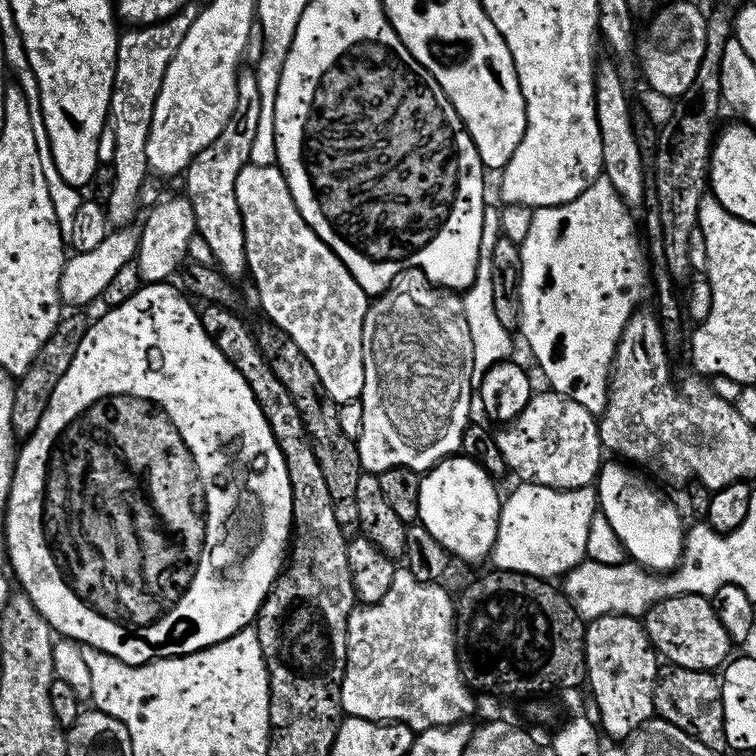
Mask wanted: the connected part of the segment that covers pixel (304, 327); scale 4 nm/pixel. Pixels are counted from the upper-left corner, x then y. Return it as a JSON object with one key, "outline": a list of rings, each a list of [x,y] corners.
{"outline":[[[247,163],[241,168],[236,197],[244,223],[248,272],[256,283],[263,315],[294,338],[298,350],[318,372],[330,399],[338,405],[359,400],[364,385],[362,326],[370,303],[368,293],[358,286],[338,254],[310,230],[275,163]]]}

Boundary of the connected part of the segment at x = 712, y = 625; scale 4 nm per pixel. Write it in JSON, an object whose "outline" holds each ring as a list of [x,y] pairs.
{"outline":[[[698,594],[665,595],[651,605],[642,617],[648,641],[661,657],[668,659],[669,665],[686,670],[712,672],[719,669],[729,659],[728,651],[734,648],[732,639],[726,634],[726,626],[718,622],[711,599]]]}

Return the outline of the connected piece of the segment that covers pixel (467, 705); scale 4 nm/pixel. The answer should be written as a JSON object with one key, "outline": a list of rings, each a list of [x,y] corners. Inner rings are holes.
{"outline":[[[406,566],[397,567],[394,574],[394,582],[390,586],[390,590],[386,590],[386,594],[382,594],[382,598],[373,604],[360,604],[352,609],[350,618],[348,619],[348,657],[346,658],[346,666],[344,667],[344,681],[340,687],[340,704],[344,708],[345,713],[349,716],[357,716],[360,719],[371,719],[381,722],[395,722],[397,724],[406,723],[408,712],[416,712],[416,724],[412,727],[412,731],[416,734],[430,730],[431,728],[445,728],[447,724],[459,724],[469,719],[468,715],[475,710],[476,704],[472,701],[474,697],[473,689],[469,688],[464,682],[464,674],[460,670],[460,662],[456,651],[456,609],[454,607],[454,596],[447,592],[446,589],[440,588],[436,582],[422,582],[418,578],[414,578],[414,574],[410,574],[410,570]],[[368,668],[372,671],[372,708],[373,712],[368,712]]]}

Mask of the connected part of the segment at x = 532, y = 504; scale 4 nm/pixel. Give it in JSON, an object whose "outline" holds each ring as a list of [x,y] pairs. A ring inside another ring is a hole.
{"outline":[[[520,482],[517,485],[509,496],[503,497],[500,506],[496,539],[493,540],[490,549],[493,565],[502,571],[516,571],[541,578],[565,577],[572,568],[576,568],[587,557],[586,534],[590,534],[590,518],[594,518],[594,514],[598,511],[595,487],[551,488],[527,482]]]}

